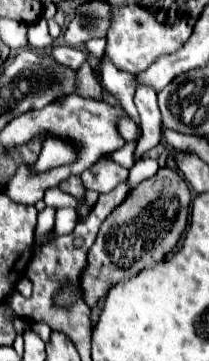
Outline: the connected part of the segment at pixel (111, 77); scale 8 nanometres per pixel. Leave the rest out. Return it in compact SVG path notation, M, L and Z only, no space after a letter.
M104 59L102 65L102 85L106 87L106 91L120 101L120 105L128 111L128 115L134 117L134 123L140 127L140 117L136 107L134 107L134 91L136 91L136 75L116 69L109 59Z

